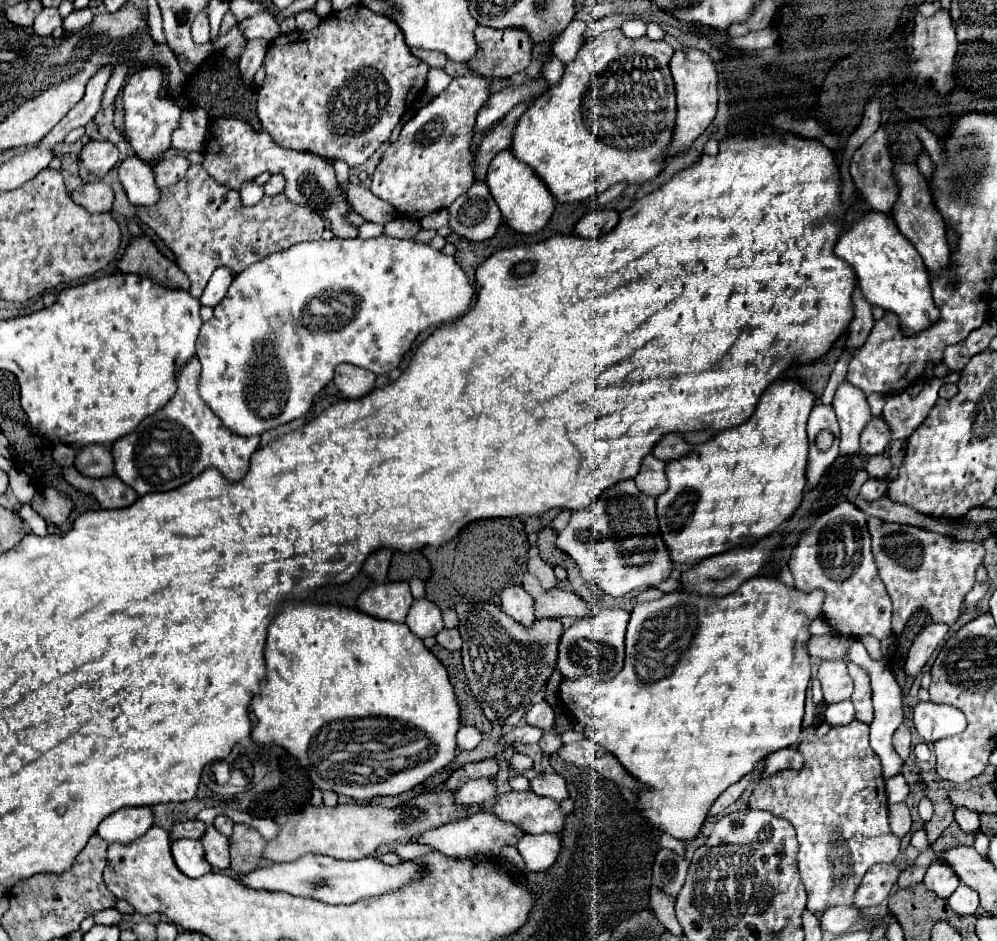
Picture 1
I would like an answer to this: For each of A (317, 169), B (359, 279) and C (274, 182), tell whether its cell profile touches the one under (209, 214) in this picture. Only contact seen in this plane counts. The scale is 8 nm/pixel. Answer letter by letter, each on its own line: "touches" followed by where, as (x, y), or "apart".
A: touches (216, 180)
B: touches (277, 251)
C: touches (273, 195)

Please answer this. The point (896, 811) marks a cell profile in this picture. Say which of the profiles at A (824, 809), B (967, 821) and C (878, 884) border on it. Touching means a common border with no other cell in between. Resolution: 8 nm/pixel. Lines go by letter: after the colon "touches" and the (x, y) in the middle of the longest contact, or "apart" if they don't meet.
A: touches (889, 825)
B: apart
C: apart

